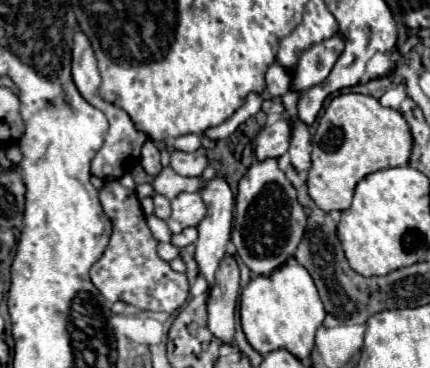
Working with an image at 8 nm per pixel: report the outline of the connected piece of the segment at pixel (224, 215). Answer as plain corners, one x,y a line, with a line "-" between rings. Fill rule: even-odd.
216,175
212,177
200,191
200,197
208,209
206,217
198,223
198,241
196,241
196,263
200,267
200,275
206,277
208,285
212,287
214,285
214,271
218,269
218,263
222,259
222,255
226,253
228,245
230,245
230,231
232,231
232,211
234,211
234,195
232,195
232,189
226,181
226,177
222,175

